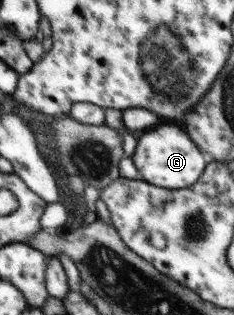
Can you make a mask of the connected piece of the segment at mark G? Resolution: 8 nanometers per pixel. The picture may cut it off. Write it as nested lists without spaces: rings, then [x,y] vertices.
[[[162,123],[162,127],[144,133],[138,139],[131,159],[141,175],[141,180],[168,190],[192,188],[204,173],[209,160],[189,137],[183,125],[178,123]]]

